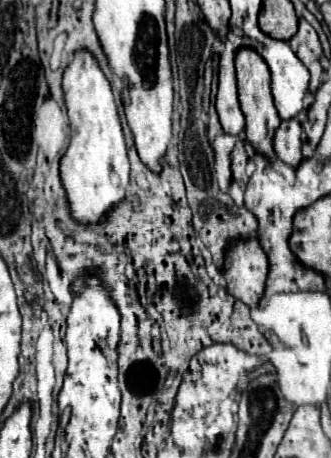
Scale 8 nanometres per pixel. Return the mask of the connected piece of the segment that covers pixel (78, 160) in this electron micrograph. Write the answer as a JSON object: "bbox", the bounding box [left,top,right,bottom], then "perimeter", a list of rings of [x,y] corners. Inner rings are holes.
{"bbox":[61,49,129,223],"perimeter":[[[77,49],[63,73],[63,93],[71,125],[71,143],[61,159],[61,181],[79,223],[95,223],[125,199],[129,187],[129,159],[121,119],[109,79],[89,49]]]}

